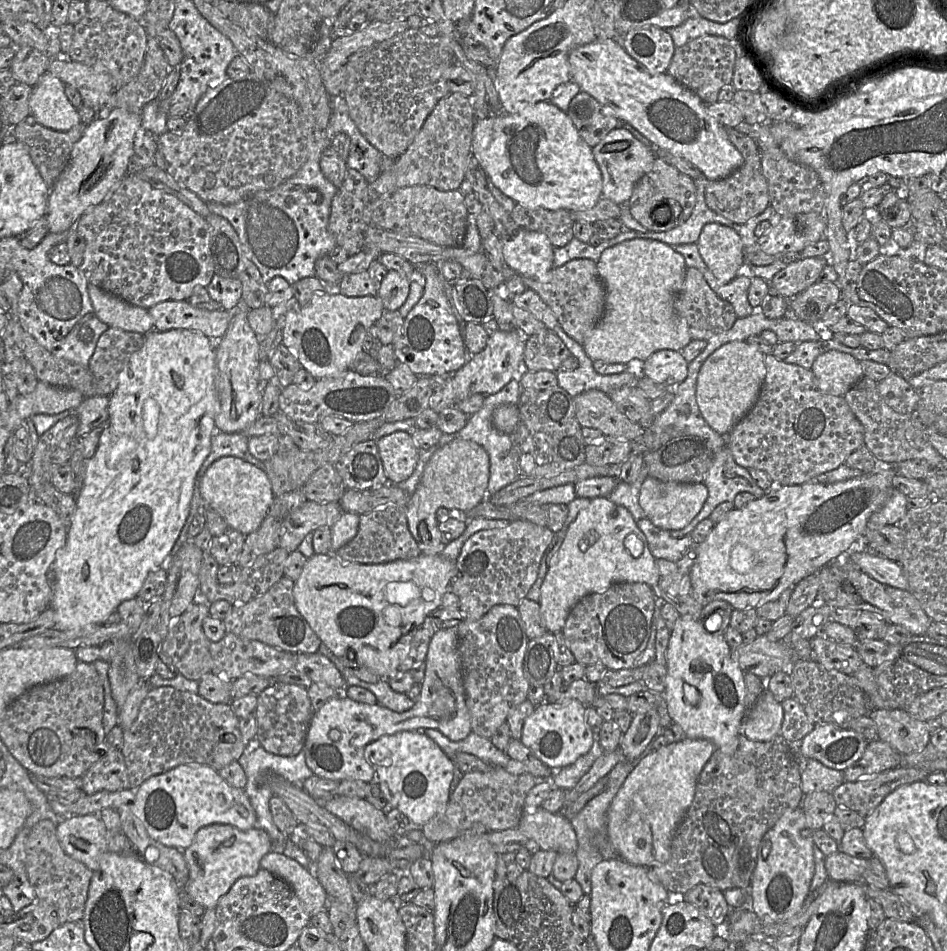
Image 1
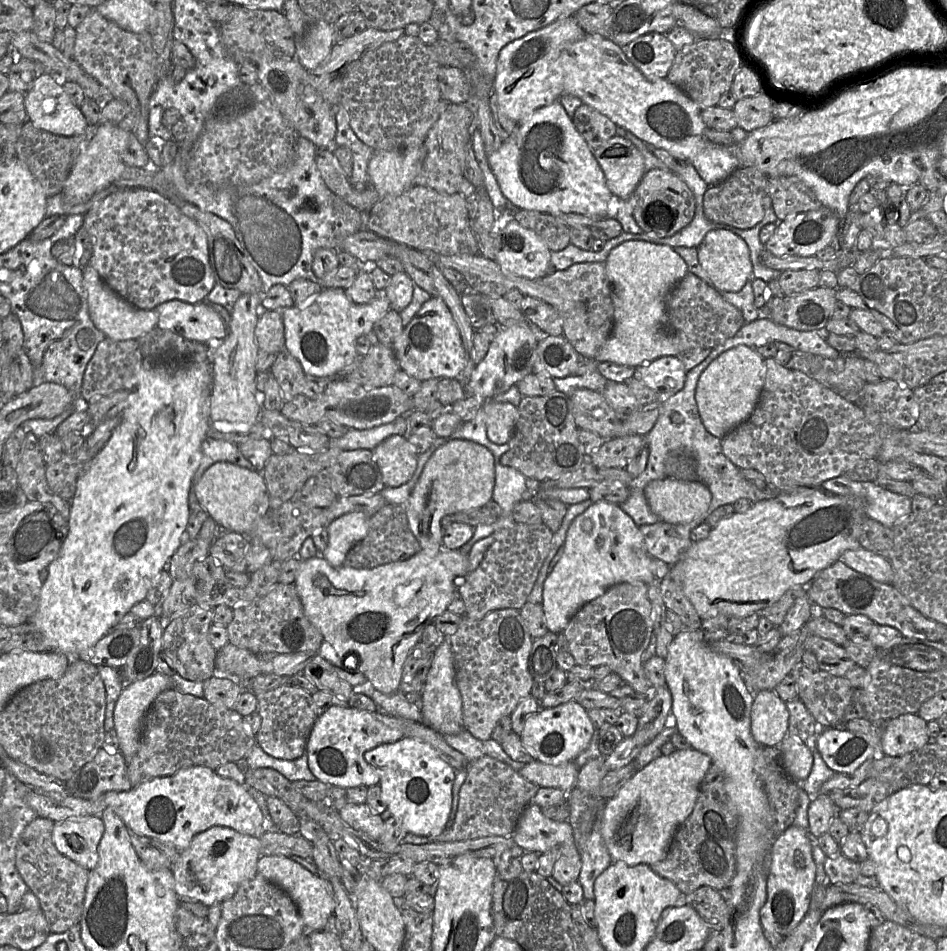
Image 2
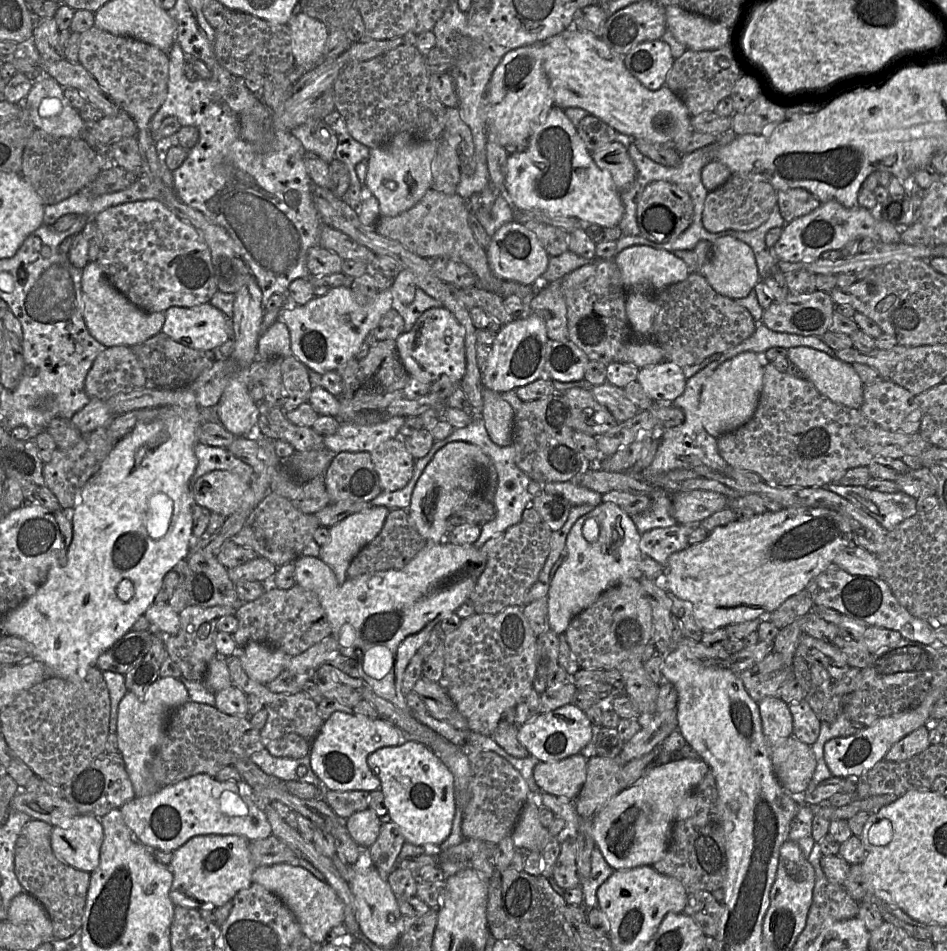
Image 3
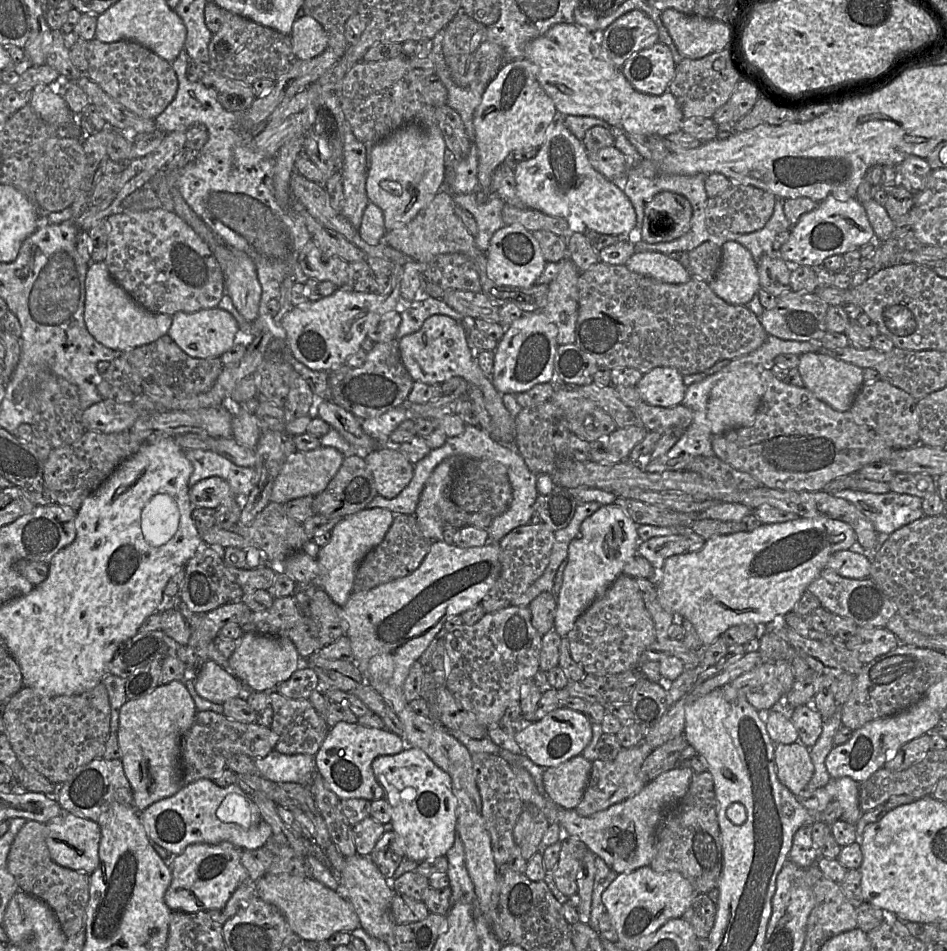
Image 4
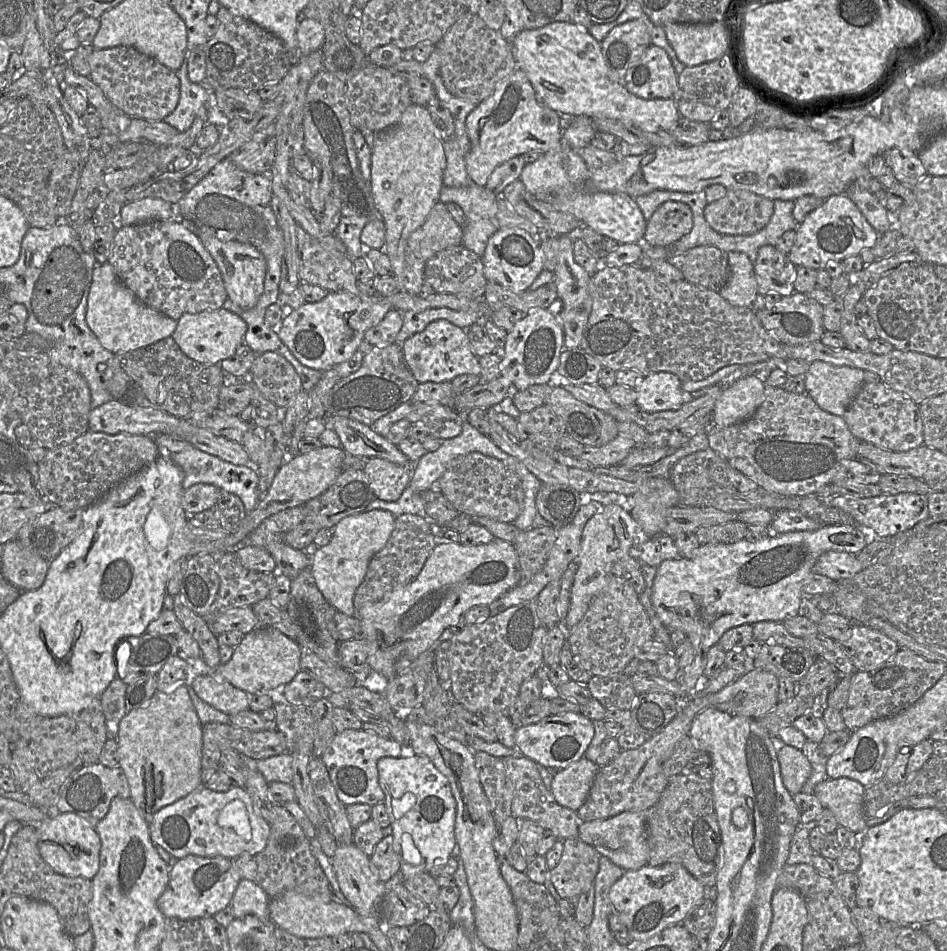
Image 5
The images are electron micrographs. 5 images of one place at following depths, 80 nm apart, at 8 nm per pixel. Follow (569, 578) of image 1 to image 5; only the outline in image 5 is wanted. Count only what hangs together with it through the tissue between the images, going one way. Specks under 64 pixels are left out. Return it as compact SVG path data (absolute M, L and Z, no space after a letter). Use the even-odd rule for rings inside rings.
M613 503L605 505L601 512L593 515L586 522L582 532L580 550L576 559L577 570L571 587L569 609L564 619L569 629L572 629L581 620L594 597L608 582L608 577L614 577L614 575L610 575L612 564L629 554L631 546L634 545L634 536L638 530L643 531L630 513Z

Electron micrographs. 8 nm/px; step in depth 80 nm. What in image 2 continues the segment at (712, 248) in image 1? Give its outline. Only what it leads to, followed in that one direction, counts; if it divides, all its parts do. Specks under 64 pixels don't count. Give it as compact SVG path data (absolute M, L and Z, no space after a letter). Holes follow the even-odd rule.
M709 231L697 251L699 262L717 291L738 292L753 279L748 245L733 232Z

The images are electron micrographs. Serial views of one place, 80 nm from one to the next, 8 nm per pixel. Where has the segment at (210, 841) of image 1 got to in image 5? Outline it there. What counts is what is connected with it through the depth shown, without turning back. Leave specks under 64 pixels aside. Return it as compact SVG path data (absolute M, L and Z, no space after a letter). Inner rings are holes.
M188 855L177 860L171 868L169 883L157 900L166 918L181 920L212 916L230 905L241 880L235 860L224 856L201 857Z

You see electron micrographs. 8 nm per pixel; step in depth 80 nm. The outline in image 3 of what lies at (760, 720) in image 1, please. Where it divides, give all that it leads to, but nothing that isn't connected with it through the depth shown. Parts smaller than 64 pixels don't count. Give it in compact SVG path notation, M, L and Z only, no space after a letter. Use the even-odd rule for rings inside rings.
M769 696L758 702L763 734L773 748L793 734L793 718L789 705L779 696Z

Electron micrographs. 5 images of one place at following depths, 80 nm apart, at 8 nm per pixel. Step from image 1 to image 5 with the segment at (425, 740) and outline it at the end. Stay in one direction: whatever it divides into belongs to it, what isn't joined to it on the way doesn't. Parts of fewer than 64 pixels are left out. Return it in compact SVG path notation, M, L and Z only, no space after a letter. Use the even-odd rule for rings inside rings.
M415 754L409 757L382 757L377 762L379 784L384 792L384 803L393 829L394 850L400 859L403 879L419 873L429 873L436 865L444 865L456 845L455 822L457 803L448 778L426 756Z

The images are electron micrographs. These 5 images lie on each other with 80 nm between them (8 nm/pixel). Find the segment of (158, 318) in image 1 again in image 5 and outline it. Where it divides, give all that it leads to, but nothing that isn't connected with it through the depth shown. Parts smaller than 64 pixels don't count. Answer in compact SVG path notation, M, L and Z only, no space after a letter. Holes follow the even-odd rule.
M224 309L205 310L197 314L183 314L177 320L172 338L189 358L204 364L219 364L232 357L243 343L247 331L246 322L237 314Z

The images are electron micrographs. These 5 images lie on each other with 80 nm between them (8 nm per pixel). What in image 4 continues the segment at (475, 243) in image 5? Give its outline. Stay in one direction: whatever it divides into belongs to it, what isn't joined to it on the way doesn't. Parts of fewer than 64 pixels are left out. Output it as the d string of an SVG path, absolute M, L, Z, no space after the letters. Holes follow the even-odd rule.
M475 193L451 194L455 204L469 211L476 220L478 233L474 237L475 243L479 250L486 253L494 233L505 226L501 213L506 203L496 197L490 198L487 203L479 204Z

